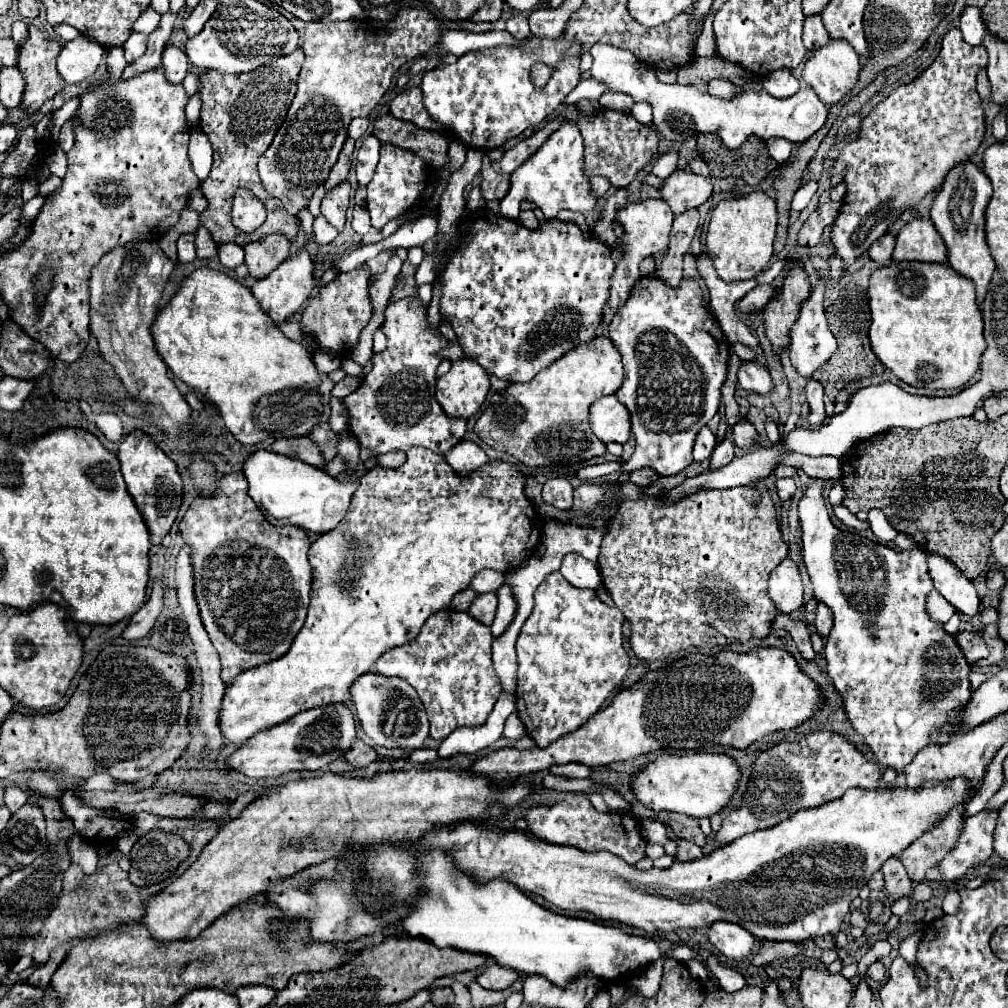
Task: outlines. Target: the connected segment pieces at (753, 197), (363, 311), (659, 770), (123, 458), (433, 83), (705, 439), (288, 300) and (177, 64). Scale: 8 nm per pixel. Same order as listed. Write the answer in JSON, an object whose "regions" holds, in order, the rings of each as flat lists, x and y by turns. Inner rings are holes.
{"regions":[[[751,192,747,196,721,200,711,214,705,240,705,254,713,260,717,276,725,282,755,278,771,258,775,226,775,200,769,198,765,192]],[[361,264,351,272,339,274,333,282,325,284,317,296,309,300,301,316,301,330,305,334,311,334,323,352,339,356,339,352,351,352,357,346,359,332,371,318,369,280,369,268,367,264]],[[663,754,649,762,637,778,631,782,637,792,637,800,655,812,679,812,693,818,711,818,727,808,729,800,737,792,741,770,737,762,727,754,691,754,691,756,669,756]],[[133,430,121,440,117,458,121,462,121,472,125,476,127,490,133,496,143,520,147,522,151,544,161,544,163,536,171,530,177,518,183,498,183,482,177,464,159,448,159,444,149,434,141,430]],[[563,38,539,40,527,48,491,48,467,52,457,58,455,64,427,70,421,78,423,102,431,118,447,130,457,142,477,148,493,150,501,148,505,140,519,136,529,126,541,124,549,114,563,104,565,96,577,86,581,48,571,46],[533,64,555,66,549,82,543,88,533,86,531,68]],[[705,426,701,428,701,432,695,438,695,446,693,446,693,458,695,462,703,462,709,458,709,454,715,448,715,434]],[[303,248,297,256,287,258,281,266,277,266,277,270,271,272,267,278,257,280,255,286,251,288,251,292,257,298,261,310,271,318,271,322,273,324,281,324,281,322,291,318,301,308,301,304,311,294,313,286,315,286,315,280,313,280,313,258]],[[169,44,163,52,163,68,165,68,165,76,171,84,181,84,181,80,185,78,187,70,189,70,189,58,181,48]]]}

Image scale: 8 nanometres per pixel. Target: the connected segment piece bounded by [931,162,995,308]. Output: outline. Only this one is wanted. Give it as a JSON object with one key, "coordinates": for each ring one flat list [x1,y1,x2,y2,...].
{"coordinates":[[965,162,951,170,947,174,933,206,931,206,931,220,941,234,945,246,947,246,947,262,949,266,971,280,977,290,977,304,983,308,983,300,987,296,987,286,995,270,995,262,991,258,991,252,985,244,985,218,983,210,987,208,987,202,991,198,991,184,989,178,977,170,973,162]]}

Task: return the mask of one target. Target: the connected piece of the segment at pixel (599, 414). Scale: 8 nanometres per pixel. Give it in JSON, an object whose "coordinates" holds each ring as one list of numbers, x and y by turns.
{"coordinates":[[611,394,603,396,589,408,589,426,593,434,607,442,625,444,631,436,631,422,627,408]]}

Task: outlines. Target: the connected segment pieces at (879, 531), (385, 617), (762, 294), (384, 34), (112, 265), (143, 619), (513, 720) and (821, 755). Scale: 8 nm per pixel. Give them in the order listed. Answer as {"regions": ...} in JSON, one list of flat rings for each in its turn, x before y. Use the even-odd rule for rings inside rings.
{"regions":[[[869,510,867,516,869,516,867,520,869,520,869,524,871,524,871,530,875,532,875,536,877,536,879,540,883,540,883,542,895,540,897,530,889,526,889,522,887,522,885,514,881,514,881,510]],[[411,448,407,450,407,462,395,470,389,468,371,468,367,470,363,476,359,476,359,486,351,498,351,506,343,518,343,522,339,522,339,526,335,526,335,530,329,530,325,534,319,534,319,538,311,544,309,548,309,560,313,566,313,588,311,588,311,602,309,602,309,612,307,612,307,620,303,624,303,628,299,630,299,634,295,636,291,648,287,650,287,654,283,654,281,658,249,668,245,672,239,674,239,678,235,678,231,684,227,684,225,688,225,696,221,700,221,710,219,710,219,730,223,734,223,738,231,744,243,744,247,742,255,732,259,730,267,730,271,726,277,726,289,718,293,718,295,714,303,712,303,710,311,710,323,704,335,704,335,702,347,702,349,700,349,686,355,682,355,678,359,674,365,674,369,670,373,670,375,660,387,652,393,646,401,646,409,640,413,640,421,626,425,624,425,618,429,618,431,614,449,608,451,598,465,590,471,582,471,578,485,570,497,570,501,574,507,574,515,568,519,568,531,554,533,548,539,546,541,542,541,530,543,530,543,518,539,518,535,506,529,502,529,498,523,492,523,474,519,472,519,468,501,462,501,460,493,460,491,466,487,466,487,470,479,470,479,474,471,474,471,478,457,478,457,474,451,470,451,466,447,464,443,454,435,454,431,450,423,450,423,448]],[[773,284,755,286,753,290,749,290,749,292,737,302,737,308,739,308,741,312,759,312,759,310,763,310,765,304,769,302,773,290,775,290]],[[413,8,399,10,385,28,371,28,361,22,307,24,301,42,305,62,297,78,297,94,271,146,259,158,265,190,279,198,289,214,297,216,307,208,315,188,327,180,347,138,349,122,355,116,371,114,387,92,395,70,425,56,435,42,435,30,441,28,427,10]],[[135,242,135,246,123,246,107,252,91,274,89,328,91,334,97,338,101,356,115,368,131,398,137,398,151,406,161,406,177,426,189,426,193,410,175,386,175,382,167,376,167,366,155,352,153,338,149,332,153,318,157,314,157,304,161,300,163,286,169,280,173,268,173,262,155,242],[153,254,159,254,163,260,159,284,151,284,147,280,147,264]],[[155,580,149,600,129,618,129,624,123,630,121,638,125,638,125,640,137,640,137,638,147,636,147,632,151,630,151,626,155,622,155,616,159,616,161,608,163,608,163,584,161,584,161,580]],[[513,712,511,718,507,718,507,722,505,722,505,734,503,736,509,740,515,740,515,738,521,738,523,734,525,734,525,726,519,720,519,716]],[[817,730,803,736,801,740,781,742,759,754,753,764,751,780,747,782,743,804,723,820,715,840,719,844,731,844,743,834,771,828,803,808,817,808,833,802,841,798,849,788,875,790,879,788,879,782,879,766,869,762,847,738,839,734]]]}

